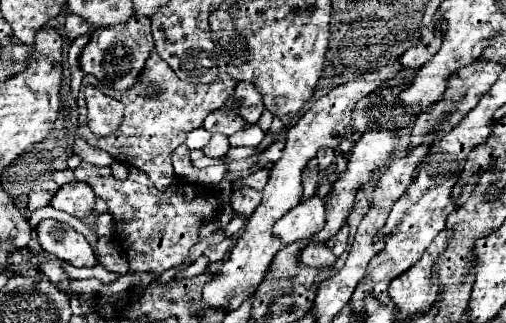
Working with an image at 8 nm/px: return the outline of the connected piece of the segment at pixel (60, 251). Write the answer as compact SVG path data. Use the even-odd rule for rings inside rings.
M46 219L40 221L36 231L38 231L38 241L46 253L52 253L58 259L68 261L74 267L96 265L96 257L90 243L70 225L60 223L56 219Z

